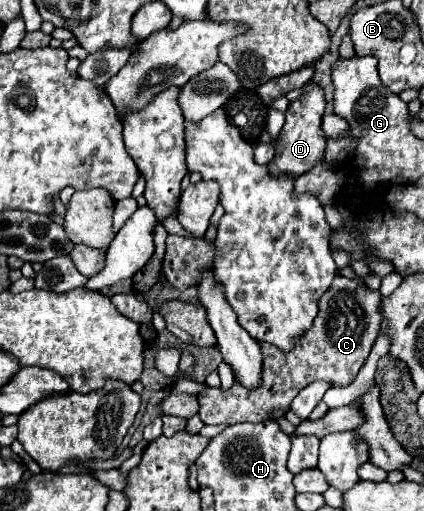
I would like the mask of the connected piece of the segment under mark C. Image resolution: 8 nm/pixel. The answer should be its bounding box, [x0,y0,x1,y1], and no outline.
[198,274,380,424]

